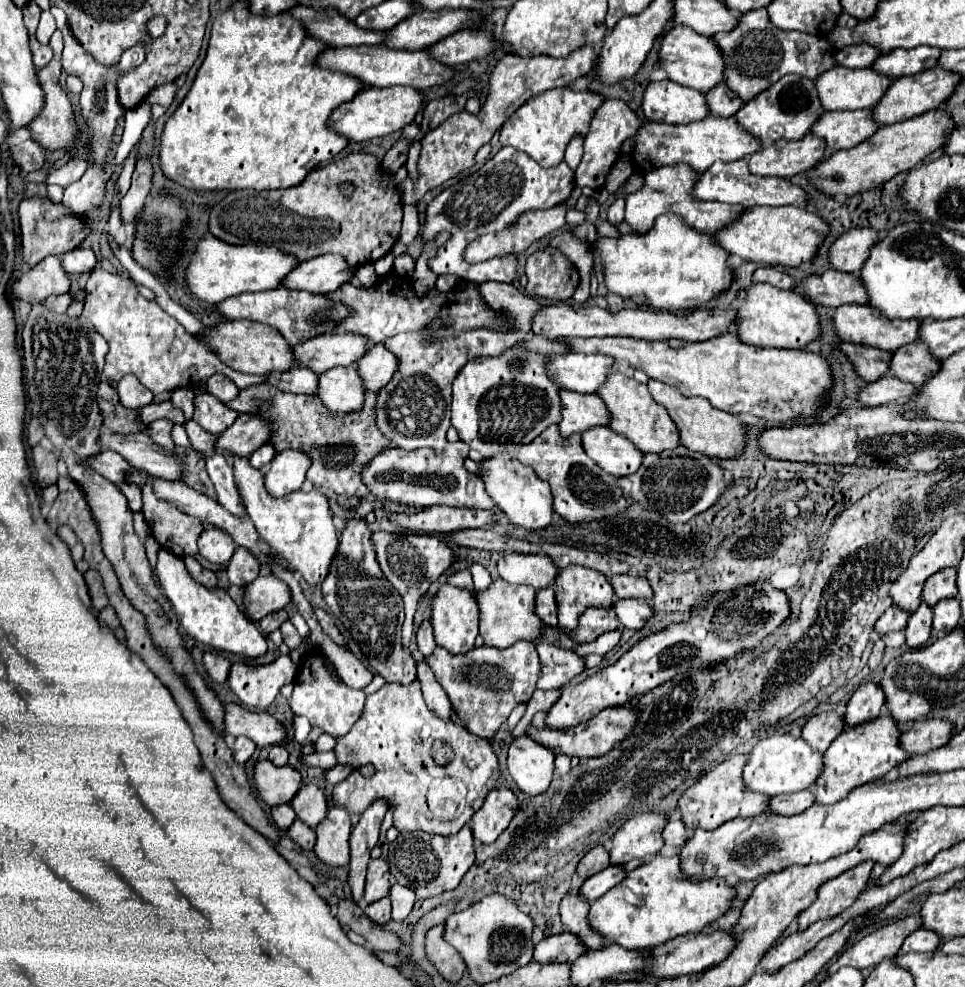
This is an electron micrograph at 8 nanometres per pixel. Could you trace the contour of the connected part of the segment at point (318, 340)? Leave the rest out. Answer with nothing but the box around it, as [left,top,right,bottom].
[292,330,368,374]

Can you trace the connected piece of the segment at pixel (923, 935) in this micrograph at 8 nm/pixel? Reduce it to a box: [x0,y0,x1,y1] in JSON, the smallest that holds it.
[900,928,940,954]

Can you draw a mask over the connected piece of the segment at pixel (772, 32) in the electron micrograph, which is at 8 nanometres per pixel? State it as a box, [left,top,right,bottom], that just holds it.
[712,8,836,102]

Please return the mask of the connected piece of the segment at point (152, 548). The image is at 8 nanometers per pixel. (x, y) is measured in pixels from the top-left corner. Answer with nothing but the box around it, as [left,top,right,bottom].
[145,533,161,568]

